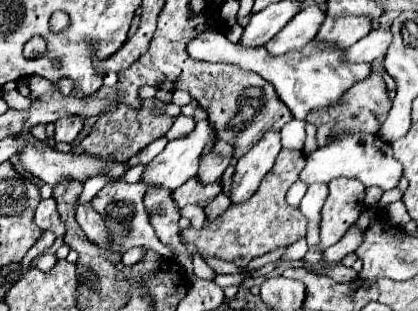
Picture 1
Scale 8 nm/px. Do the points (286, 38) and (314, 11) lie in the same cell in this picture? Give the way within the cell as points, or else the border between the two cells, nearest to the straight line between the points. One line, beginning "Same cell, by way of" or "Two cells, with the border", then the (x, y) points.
Same cell, by way of (300, 25)

